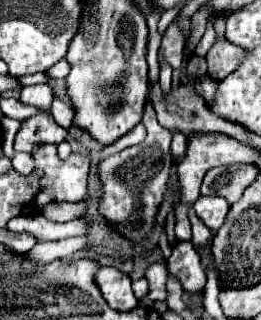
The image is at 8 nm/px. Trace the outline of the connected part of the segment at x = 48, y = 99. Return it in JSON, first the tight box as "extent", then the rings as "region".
{"extent":[19,84,53,110],"region":[[[37,84],[37,86],[27,86],[21,88],[21,96],[19,100],[23,104],[35,106],[39,110],[49,110],[51,102],[53,102],[53,90],[47,84]]]}

